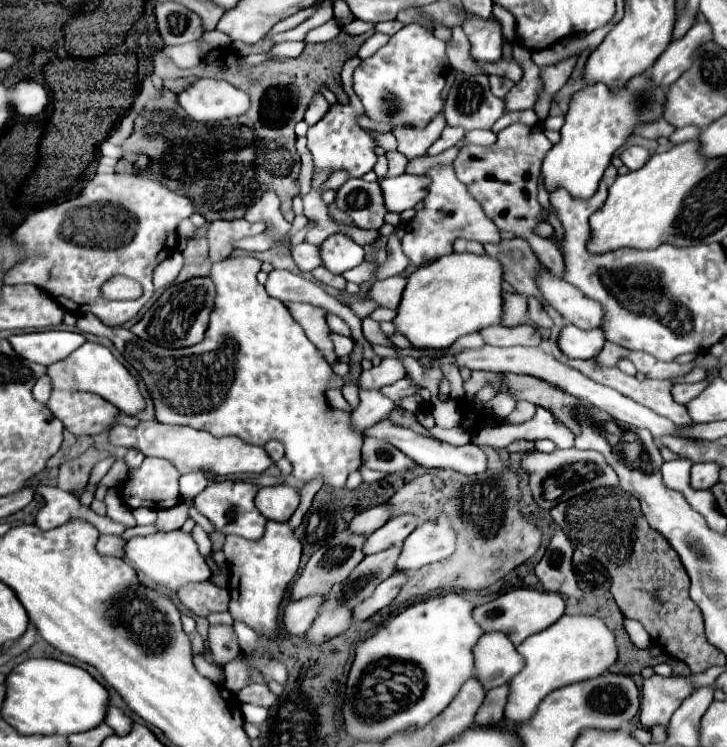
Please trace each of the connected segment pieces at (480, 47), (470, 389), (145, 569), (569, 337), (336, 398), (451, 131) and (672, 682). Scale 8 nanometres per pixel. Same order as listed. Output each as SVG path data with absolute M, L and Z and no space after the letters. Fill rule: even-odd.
M466 13L462 29L464 29L464 33L466 33L466 37L472 45L470 55L476 61L480 61L480 63L500 61L504 37L502 37L502 31L500 31L498 23Z
M472 371L472 377L464 383L464 391L468 395L476 395L484 385L492 385L496 387L498 391L502 391L504 387L508 387L508 393L514 397L514 399L524 399L524 401L530 401L534 405L540 405L548 411L554 413L554 417L566 425L574 435L580 435L580 425L576 425L576 417L572 417L572 409L576 409L576 405L580 405L582 401L578 397L572 397L560 389L556 389L556 385L548 385L548 381L540 381L538 377L532 377L532 375L512 375L512 373L490 373L490 371Z
M182 529L170 533L152 533L144 537L132 537L126 543L126 557L134 561L134 567L142 571L152 581L166 585L172 591L178 591L182 585L192 581L206 581L210 579L210 569L206 561L198 553L198 543L194 541L192 533L184 533Z
M566 325L558 335L558 347L570 359L592 359L600 353L602 345L604 333L600 329L582 331L576 325Z
M330 389L328 391L328 401L330 401L330 405L332 407L336 407L336 409L340 409L340 411L352 411L352 407L348 405L348 401L342 397L342 393L340 393L340 389Z
M446 125L446 127L444 127L444 131L442 131L442 135L438 137L438 141L428 149L428 155L438 155L438 153L442 153L442 151L446 151L446 149L454 147L454 145L456 145L456 141L458 141L458 139L462 139L462 137L464 137L464 129Z
M654 675L644 681L640 725L652 729L656 725L668 731L672 713L690 695L690 677L660 677Z

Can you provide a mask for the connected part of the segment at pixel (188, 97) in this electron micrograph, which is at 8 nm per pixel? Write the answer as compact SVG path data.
M198 79L178 95L178 103L198 123L220 123L250 107L244 91L218 79Z

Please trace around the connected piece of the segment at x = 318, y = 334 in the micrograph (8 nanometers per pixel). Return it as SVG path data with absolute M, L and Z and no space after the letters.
M288 303L288 309L294 320L304 329L308 339L322 351L324 359L328 359L331 366L334 365L338 359L334 354L333 343L326 335L326 311L308 303Z

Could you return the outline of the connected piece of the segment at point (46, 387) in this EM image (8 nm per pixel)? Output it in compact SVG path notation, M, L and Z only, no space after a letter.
M44 375L44 377L40 377L38 381L36 381L36 385L34 385L34 399L38 399L40 403L46 403L48 401L48 397L50 397L50 389L52 389L52 383L50 383L50 377L48 375Z

